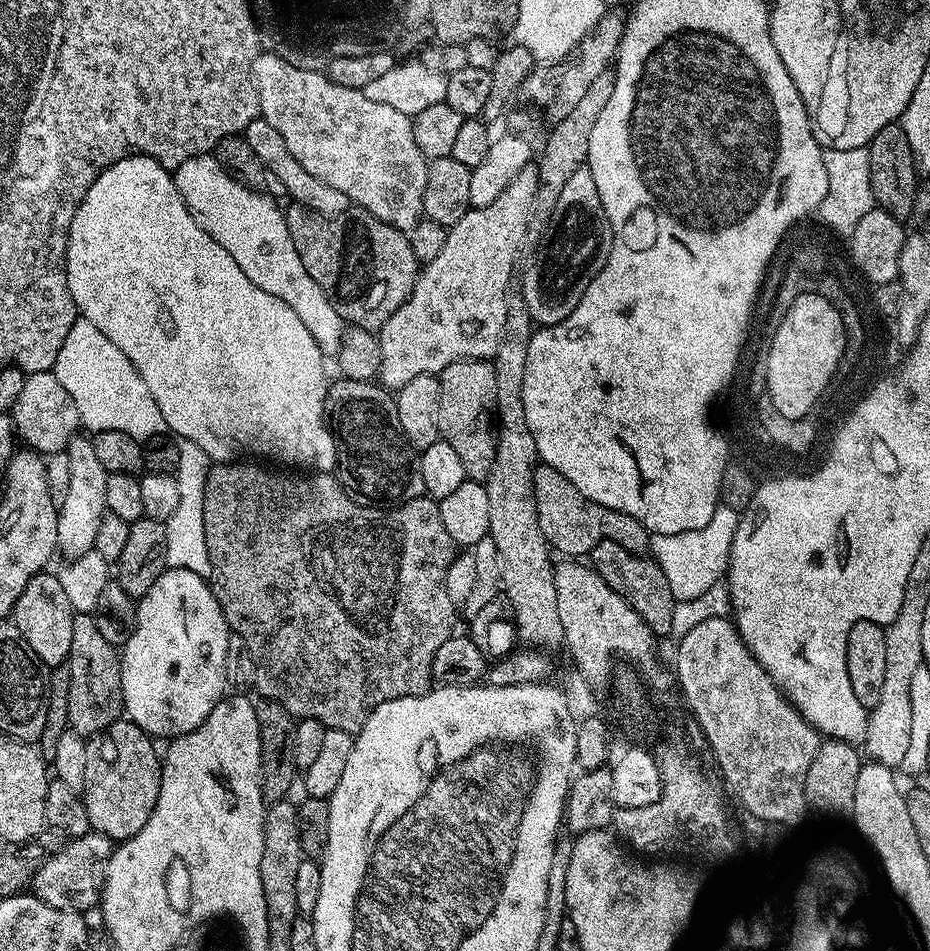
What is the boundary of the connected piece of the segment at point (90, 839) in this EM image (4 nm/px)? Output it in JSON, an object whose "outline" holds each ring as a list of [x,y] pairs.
{"outline":[[[88,831],[84,836],[71,837],[57,850],[53,856],[45,855],[40,861],[40,868],[34,874],[30,885],[31,895],[37,896],[42,902],[46,902],[55,908],[61,908],[67,912],[87,913],[87,908],[95,909],[100,902],[100,893],[104,886],[104,865],[112,856],[114,841],[109,836],[103,836],[101,832]]]}

